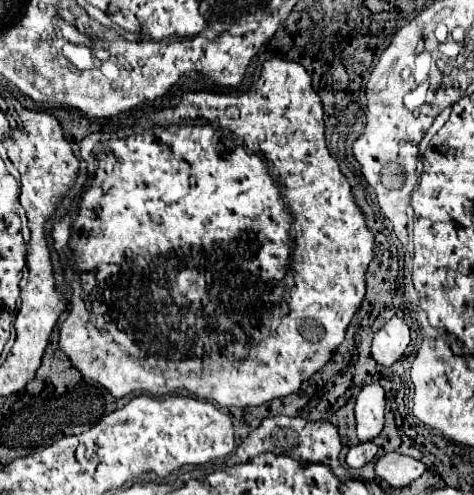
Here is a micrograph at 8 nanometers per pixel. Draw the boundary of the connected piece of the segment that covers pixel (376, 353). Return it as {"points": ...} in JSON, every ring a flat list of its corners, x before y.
{"points":[[393,317,373,337,373,359,383,367,391,367,397,359,403,357,409,343,409,325,403,319]]}

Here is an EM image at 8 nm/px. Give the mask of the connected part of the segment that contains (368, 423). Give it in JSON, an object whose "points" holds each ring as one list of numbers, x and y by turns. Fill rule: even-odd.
{"points":[[365,385,357,395,355,419,359,441,373,441,383,429,385,389,381,385]]}

